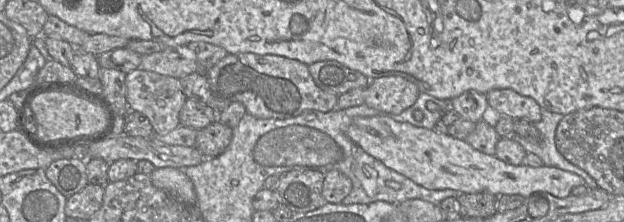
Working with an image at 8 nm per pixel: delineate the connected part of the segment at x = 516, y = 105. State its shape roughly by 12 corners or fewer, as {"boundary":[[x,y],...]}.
{"boundary":[[512,89],[486,93],[489,114],[542,118],[539,104]]}

